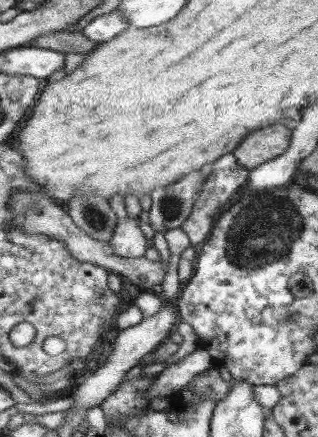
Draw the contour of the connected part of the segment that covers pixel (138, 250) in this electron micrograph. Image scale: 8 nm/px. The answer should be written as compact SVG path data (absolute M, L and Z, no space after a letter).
M115 195L115 197L108 200L108 204L118 217L116 228L108 243L115 255L125 258L143 257L147 245L145 244L145 238L141 230L139 230L139 226L141 225L138 222L138 218L127 218L123 199L124 197Z

